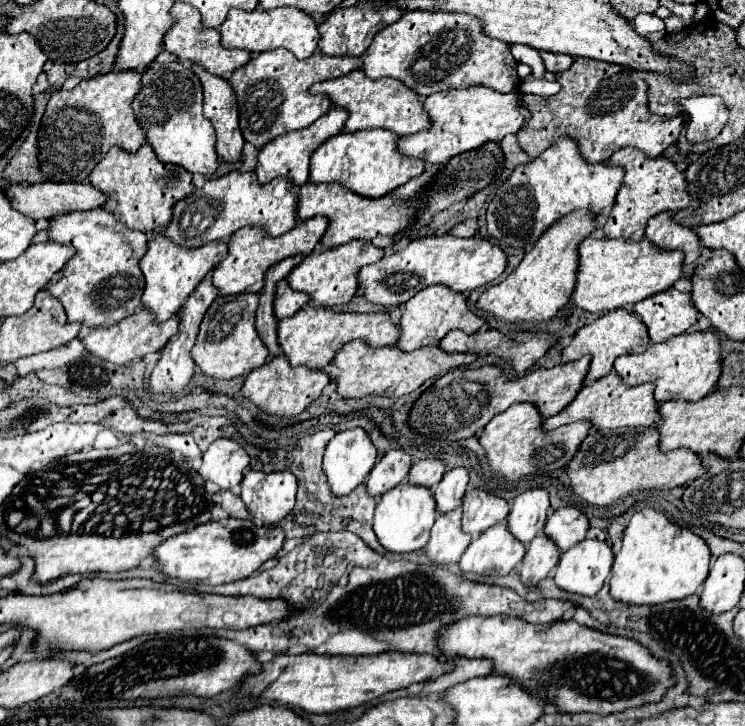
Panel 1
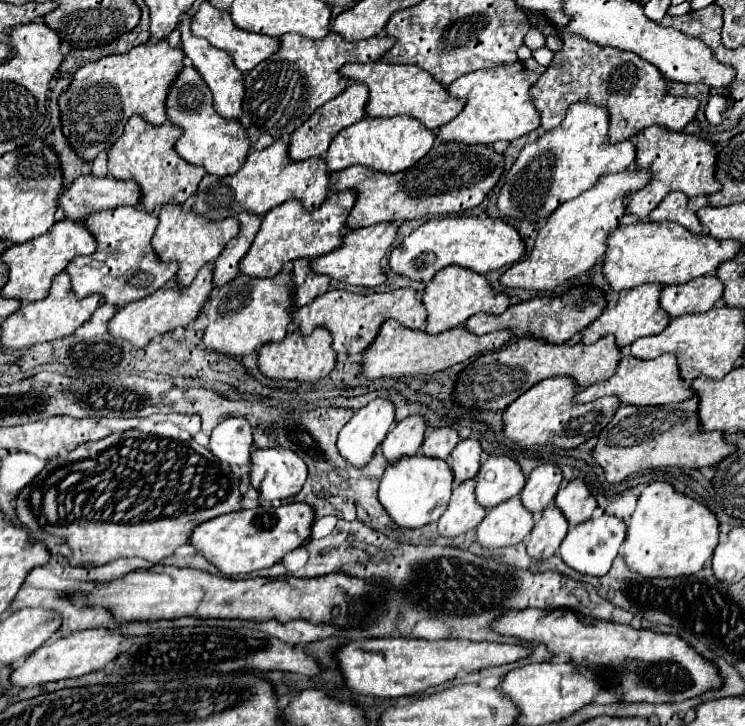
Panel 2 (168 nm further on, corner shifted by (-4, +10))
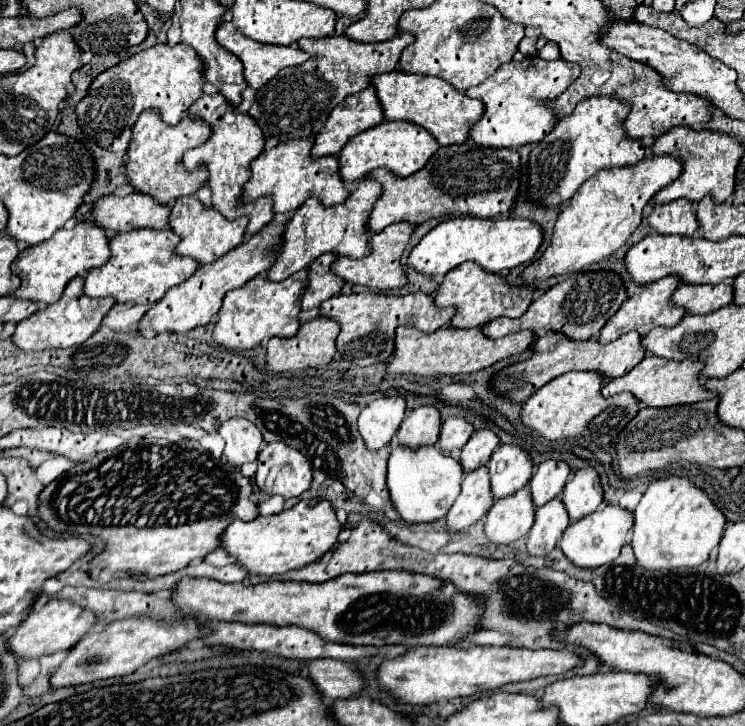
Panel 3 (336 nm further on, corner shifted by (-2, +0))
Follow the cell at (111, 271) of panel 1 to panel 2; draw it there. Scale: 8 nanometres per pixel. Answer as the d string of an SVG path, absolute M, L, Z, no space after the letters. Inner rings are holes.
M120 206L114 210L90 214L84 222L98 242L98 250L92 256L74 258L66 268L72 278L72 290L78 298L102 294L108 304L122 306L142 300L174 280L176 262L160 262L150 244L158 226L158 216L152 216L150 212L134 206Z

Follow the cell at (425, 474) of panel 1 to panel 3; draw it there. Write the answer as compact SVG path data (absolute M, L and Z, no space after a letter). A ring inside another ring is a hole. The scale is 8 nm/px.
M448 418L442 424L436 448L446 454L452 454L454 450L464 448L464 444L472 436L472 432L474 432L472 424L468 424L464 418Z

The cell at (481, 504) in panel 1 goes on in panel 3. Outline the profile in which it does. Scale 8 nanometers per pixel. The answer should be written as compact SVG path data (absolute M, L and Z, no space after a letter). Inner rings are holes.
M504 444L492 454L488 462L488 474L492 484L492 498L500 500L528 484L532 476L532 460L520 446Z

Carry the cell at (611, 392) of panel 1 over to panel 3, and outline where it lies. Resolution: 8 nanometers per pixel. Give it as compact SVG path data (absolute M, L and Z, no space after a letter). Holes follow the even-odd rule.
M646 356L638 366L634 366L634 370L630 370L630 374L614 382L612 380L606 382L602 388L602 396L608 398L620 392L630 392L640 402L642 408L666 408L674 404L694 404L694 402L716 398L716 392L702 388L702 382L698 376L700 370L702 366L694 360L674 362L674 360L662 360L658 356Z

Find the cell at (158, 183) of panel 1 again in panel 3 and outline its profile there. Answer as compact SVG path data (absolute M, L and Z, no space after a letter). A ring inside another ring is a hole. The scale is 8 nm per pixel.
M142 112L132 126L132 138L126 152L128 160L124 168L128 182L134 186L134 190L152 196L162 206L168 206L180 196L196 194L208 182L208 172L206 168L196 168L192 172L186 170L182 164L182 154L194 146L200 146L208 136L210 128L200 120L184 118L176 126L168 126L158 120L158 112Z

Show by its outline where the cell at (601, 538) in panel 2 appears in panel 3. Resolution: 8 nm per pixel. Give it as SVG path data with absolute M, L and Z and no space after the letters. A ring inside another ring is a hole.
M606 506L602 512L594 512L578 522L572 522L562 540L560 540L560 548L564 552L564 556L578 568L588 568L588 570L596 570L600 566L612 564L624 542L626 542L626 534L632 528L632 512L620 508L620 506Z

